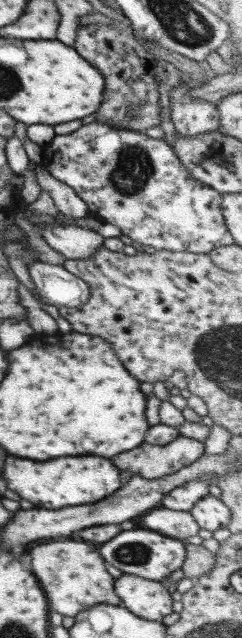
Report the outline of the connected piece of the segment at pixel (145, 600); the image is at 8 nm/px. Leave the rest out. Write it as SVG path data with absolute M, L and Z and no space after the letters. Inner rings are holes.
M121 573L113 581L113 589L120 604L139 618L161 621L163 616L172 612L172 597L160 581Z

